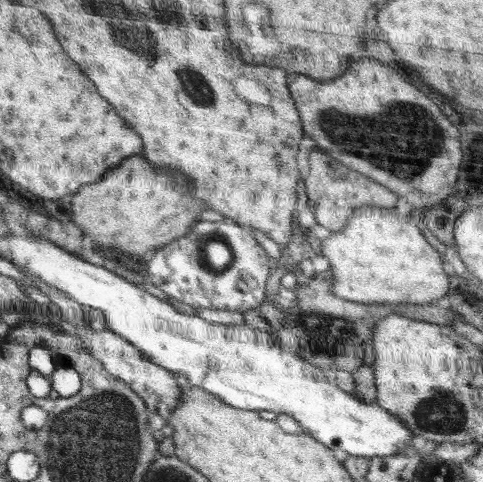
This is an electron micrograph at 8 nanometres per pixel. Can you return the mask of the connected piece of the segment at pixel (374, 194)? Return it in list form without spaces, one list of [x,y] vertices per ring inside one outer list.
[[[310,152],[310,176],[308,180],[312,180],[314,184],[324,184],[324,188],[308,188],[308,198],[312,200],[310,204],[314,206],[316,222],[322,226],[332,230],[340,230],[346,226],[348,217],[362,206],[380,206],[380,208],[395,208],[398,202],[398,196],[391,190],[386,190],[384,186],[376,184],[374,180],[354,172],[352,169],[342,166],[340,162],[336,162],[334,158],[322,154],[322,152]]]

